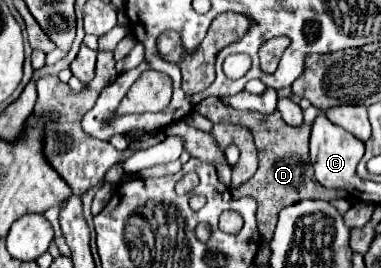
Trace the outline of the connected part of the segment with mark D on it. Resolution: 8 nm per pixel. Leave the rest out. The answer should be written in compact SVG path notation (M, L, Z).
M204 98L196 110L208 118L212 124L236 124L236 126L244 126L252 132L254 144L258 148L258 158L260 158L260 166L258 172L246 182L242 184L238 190L234 190L234 196L252 196L258 202L258 232L260 236L268 242L272 240L272 232L276 228L276 220L278 220L278 212L280 208L294 204L298 200L336 200L336 198L346 198L344 190L326 190L324 186L318 184L310 158L308 158L308 136L310 136L310 126L302 124L302 128L292 128L288 124L284 124L280 112L276 110L270 116L262 116L260 112L254 110L234 110L230 106L224 106L218 98Z

